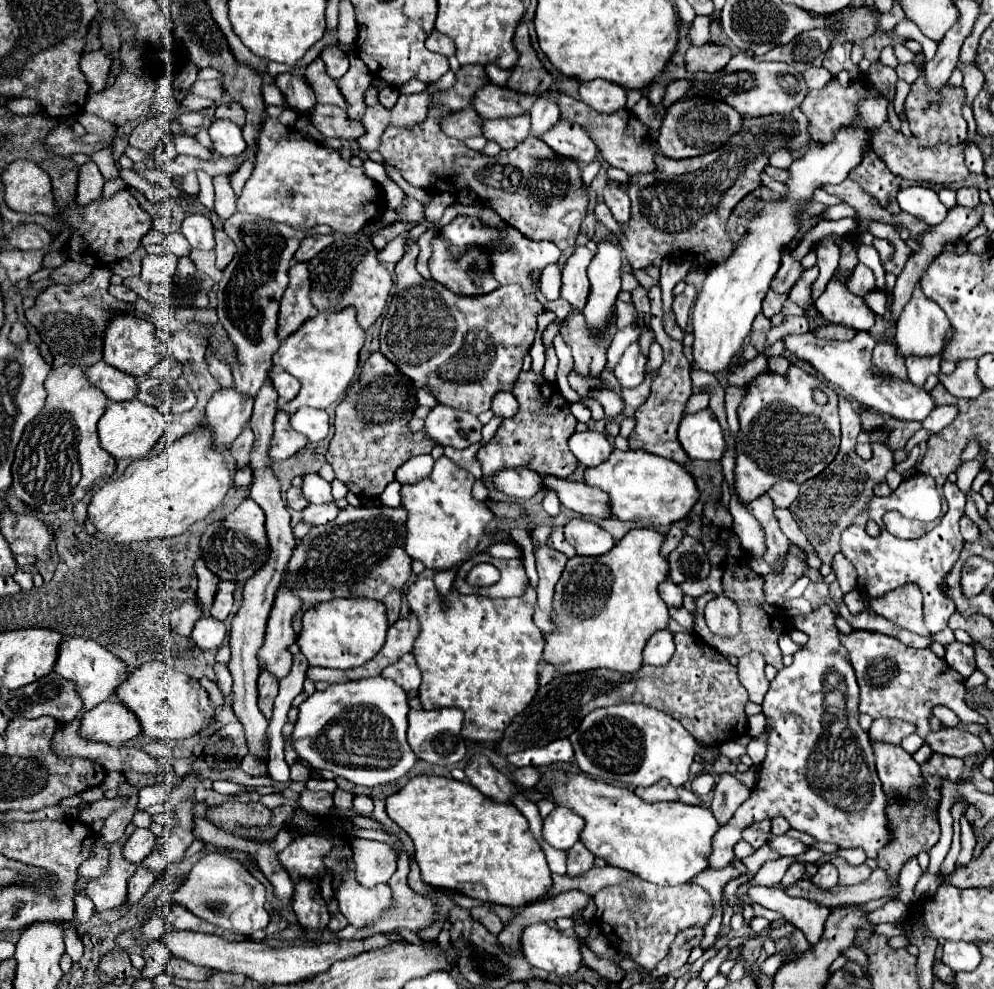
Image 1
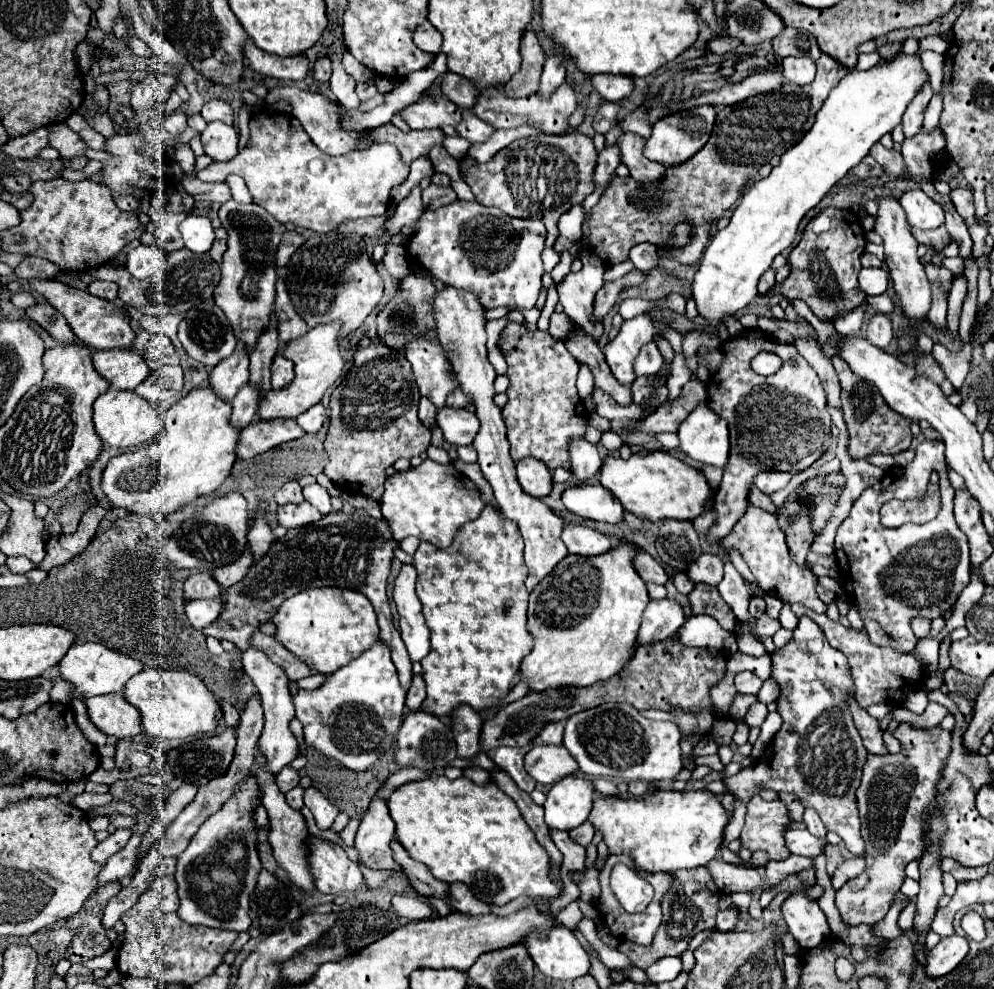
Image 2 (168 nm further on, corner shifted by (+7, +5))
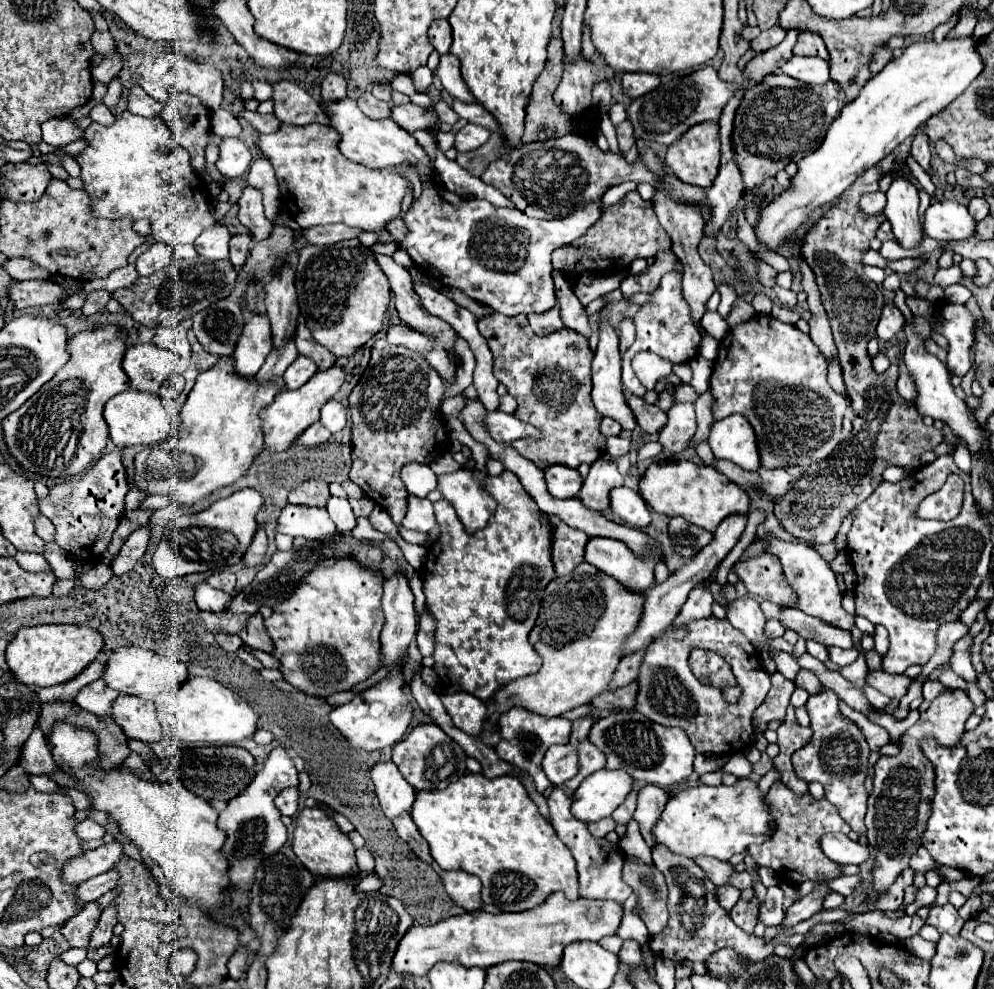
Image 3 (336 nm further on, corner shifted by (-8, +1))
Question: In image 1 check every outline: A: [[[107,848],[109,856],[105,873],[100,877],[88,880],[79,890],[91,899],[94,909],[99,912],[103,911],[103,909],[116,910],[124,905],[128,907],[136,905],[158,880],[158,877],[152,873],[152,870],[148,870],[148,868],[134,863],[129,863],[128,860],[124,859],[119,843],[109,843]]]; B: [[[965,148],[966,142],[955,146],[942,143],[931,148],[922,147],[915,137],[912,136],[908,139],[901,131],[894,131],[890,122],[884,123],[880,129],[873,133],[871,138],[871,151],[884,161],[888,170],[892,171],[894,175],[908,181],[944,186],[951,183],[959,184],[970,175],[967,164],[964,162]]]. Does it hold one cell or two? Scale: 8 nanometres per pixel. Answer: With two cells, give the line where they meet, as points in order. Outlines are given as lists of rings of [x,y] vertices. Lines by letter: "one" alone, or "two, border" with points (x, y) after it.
A: two, border (138, 865), (126, 883), (125, 904)
B: one

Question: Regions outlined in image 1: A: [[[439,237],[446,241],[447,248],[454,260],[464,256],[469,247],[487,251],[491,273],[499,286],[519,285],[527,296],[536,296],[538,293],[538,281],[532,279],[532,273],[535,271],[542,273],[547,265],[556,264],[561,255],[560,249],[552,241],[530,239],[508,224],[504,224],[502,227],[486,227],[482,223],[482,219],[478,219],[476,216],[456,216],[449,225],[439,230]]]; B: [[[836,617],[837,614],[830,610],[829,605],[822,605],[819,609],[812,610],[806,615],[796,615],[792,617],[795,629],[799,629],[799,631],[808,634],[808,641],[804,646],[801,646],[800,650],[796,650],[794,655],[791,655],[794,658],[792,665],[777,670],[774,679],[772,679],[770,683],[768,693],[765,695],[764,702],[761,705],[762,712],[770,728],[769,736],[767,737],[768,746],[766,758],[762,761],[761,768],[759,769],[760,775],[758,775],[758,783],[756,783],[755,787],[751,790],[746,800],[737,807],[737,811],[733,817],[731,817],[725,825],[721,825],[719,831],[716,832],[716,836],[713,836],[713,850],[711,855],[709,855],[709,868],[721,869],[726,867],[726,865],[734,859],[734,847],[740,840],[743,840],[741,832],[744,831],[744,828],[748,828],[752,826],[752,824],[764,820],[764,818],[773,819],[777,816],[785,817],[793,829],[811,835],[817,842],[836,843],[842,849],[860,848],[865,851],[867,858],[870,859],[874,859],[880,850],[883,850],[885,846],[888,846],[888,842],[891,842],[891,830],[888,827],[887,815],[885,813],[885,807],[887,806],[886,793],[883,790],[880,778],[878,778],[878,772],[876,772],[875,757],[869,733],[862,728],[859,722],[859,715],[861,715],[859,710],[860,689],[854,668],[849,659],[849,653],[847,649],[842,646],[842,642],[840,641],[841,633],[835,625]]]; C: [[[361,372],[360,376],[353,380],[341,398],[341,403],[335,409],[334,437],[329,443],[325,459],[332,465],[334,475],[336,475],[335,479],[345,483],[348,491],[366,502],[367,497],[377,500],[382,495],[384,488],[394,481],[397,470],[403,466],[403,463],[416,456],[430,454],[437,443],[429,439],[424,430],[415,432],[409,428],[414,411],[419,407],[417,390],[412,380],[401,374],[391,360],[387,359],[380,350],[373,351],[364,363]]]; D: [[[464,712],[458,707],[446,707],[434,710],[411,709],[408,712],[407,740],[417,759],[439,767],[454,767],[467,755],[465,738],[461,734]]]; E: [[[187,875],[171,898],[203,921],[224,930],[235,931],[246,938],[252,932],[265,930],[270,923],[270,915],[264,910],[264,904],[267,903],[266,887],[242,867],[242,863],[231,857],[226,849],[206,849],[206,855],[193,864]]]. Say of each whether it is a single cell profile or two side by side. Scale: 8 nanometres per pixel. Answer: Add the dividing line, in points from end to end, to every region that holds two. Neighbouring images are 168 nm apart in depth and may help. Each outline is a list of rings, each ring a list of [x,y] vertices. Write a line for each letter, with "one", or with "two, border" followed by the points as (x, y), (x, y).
A: one
B: one
C: one
D: one
E: one

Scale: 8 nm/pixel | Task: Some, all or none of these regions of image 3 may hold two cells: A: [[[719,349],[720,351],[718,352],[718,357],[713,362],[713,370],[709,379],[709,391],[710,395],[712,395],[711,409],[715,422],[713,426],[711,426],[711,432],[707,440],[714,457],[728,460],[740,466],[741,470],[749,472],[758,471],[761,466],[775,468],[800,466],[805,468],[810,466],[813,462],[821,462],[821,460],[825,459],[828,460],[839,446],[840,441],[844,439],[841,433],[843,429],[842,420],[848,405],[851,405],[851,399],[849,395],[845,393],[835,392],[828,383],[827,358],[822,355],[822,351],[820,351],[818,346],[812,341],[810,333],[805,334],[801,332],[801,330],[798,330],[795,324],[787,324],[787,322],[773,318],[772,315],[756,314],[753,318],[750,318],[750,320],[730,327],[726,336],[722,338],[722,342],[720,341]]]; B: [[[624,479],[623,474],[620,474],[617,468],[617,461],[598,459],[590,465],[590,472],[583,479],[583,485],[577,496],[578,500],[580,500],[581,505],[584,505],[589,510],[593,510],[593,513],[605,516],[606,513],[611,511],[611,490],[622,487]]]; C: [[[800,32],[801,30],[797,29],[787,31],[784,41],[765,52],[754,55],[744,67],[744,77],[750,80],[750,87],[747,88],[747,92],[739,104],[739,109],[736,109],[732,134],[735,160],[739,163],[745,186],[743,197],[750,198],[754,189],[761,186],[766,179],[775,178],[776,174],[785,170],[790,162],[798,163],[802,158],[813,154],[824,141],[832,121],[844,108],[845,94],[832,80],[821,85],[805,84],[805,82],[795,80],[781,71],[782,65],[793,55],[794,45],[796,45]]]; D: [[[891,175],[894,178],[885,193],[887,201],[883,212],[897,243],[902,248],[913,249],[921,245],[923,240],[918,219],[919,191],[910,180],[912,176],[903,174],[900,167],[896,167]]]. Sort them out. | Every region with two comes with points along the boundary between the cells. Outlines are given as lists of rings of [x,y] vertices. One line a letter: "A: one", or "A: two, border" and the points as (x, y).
A: two, border (715, 421), (732, 413), (740, 413), (753, 429), (761, 465)
B: one
C: two, border (780, 71), (770, 72), (760, 81), (750, 85)
D: one

